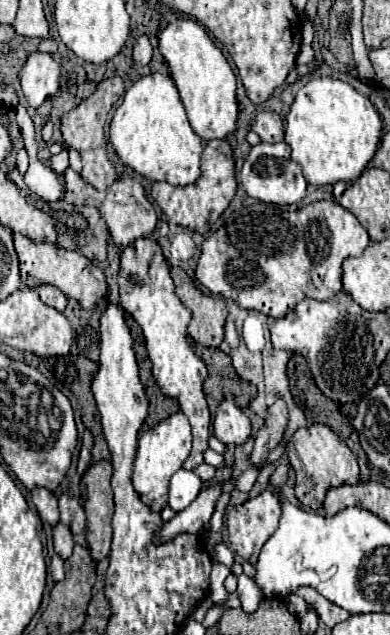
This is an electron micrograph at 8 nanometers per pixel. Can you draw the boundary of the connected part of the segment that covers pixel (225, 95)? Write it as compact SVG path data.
M181 19L177 25L167 25L157 37L159 51L169 65L169 73L179 89L193 131L205 141L225 139L235 131L237 121L235 73L231 71L227 59L195 19Z

